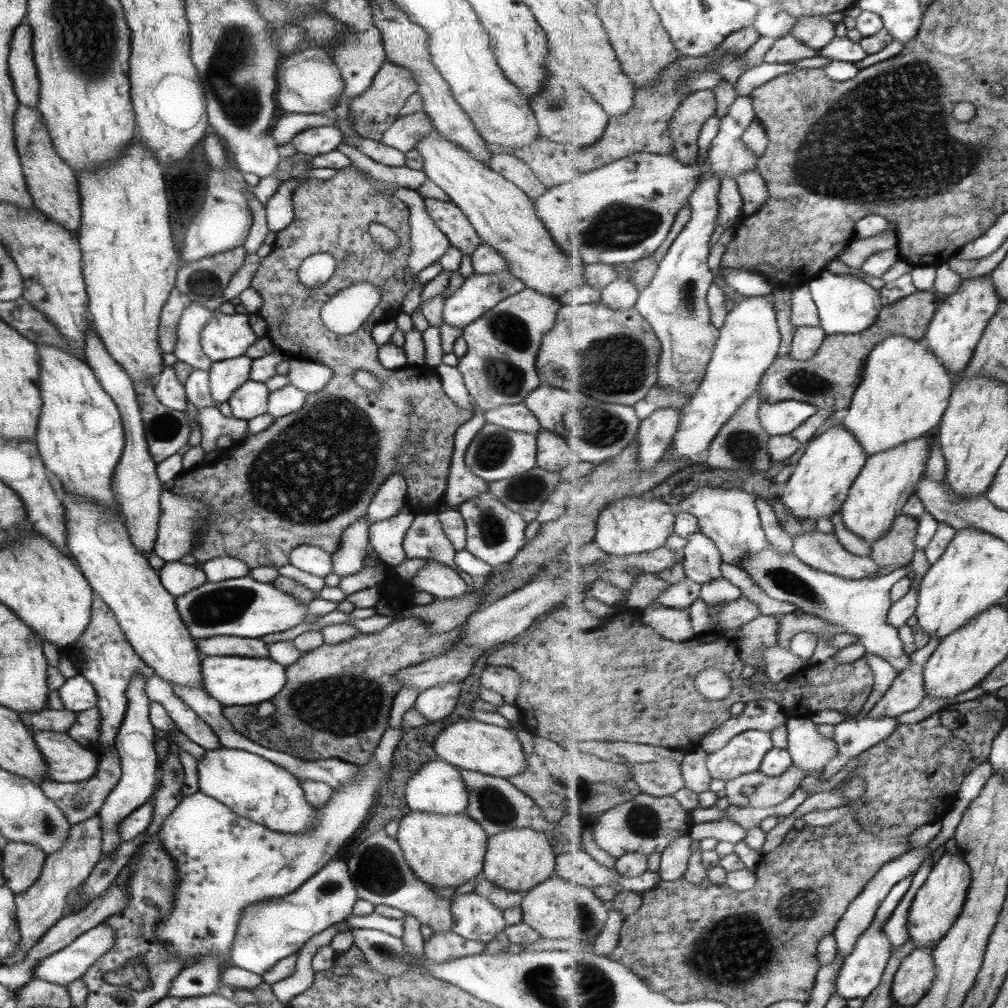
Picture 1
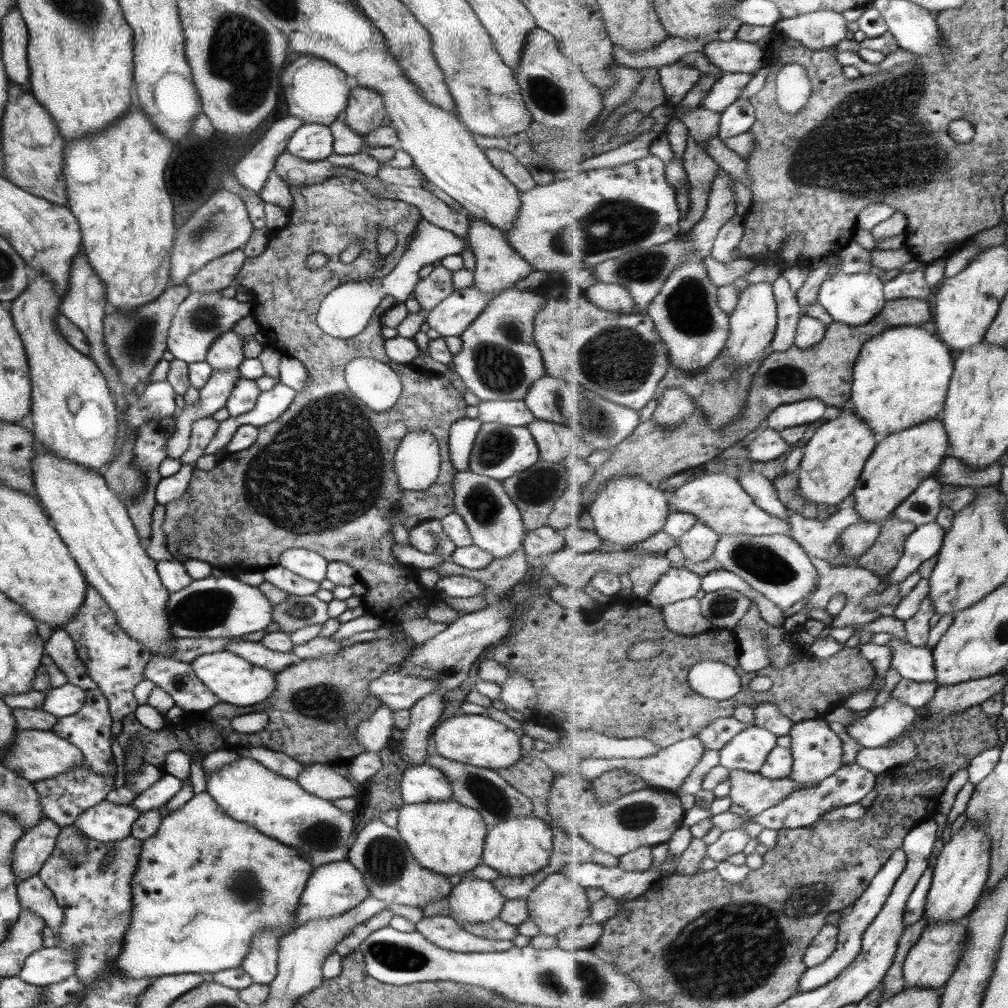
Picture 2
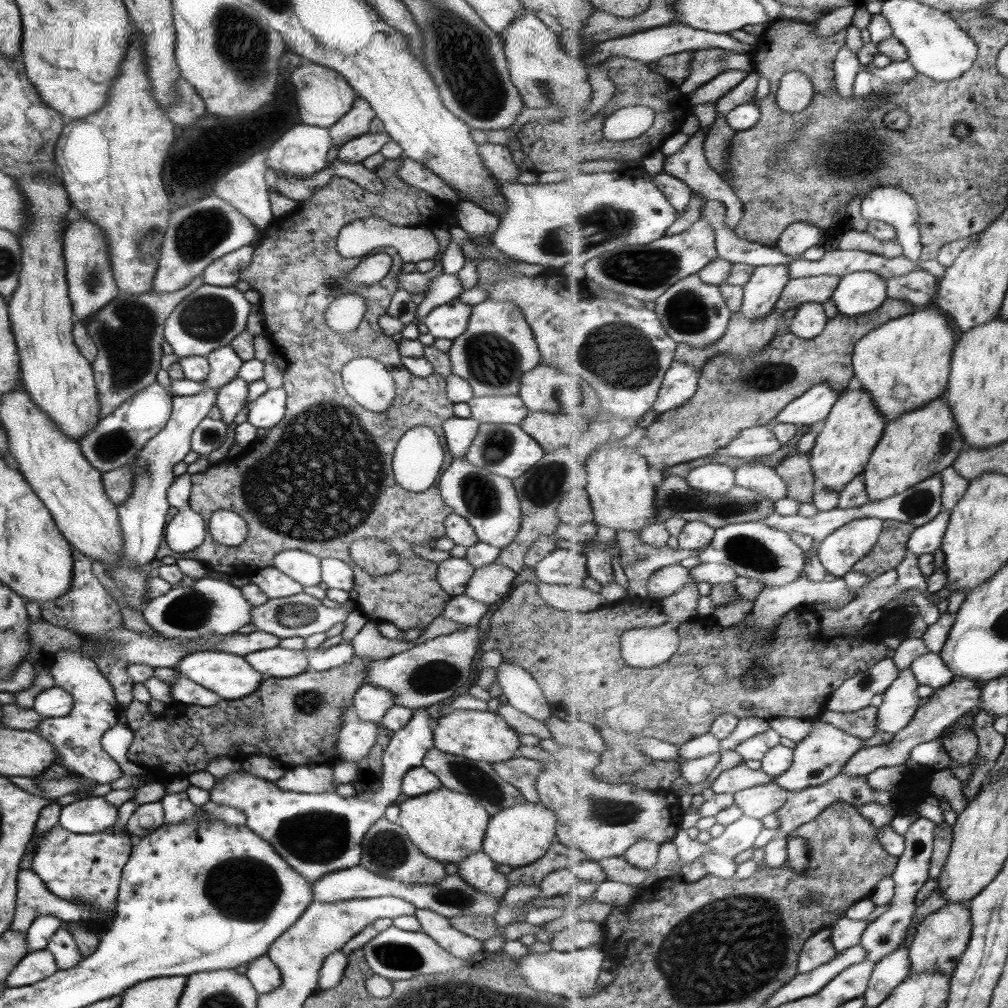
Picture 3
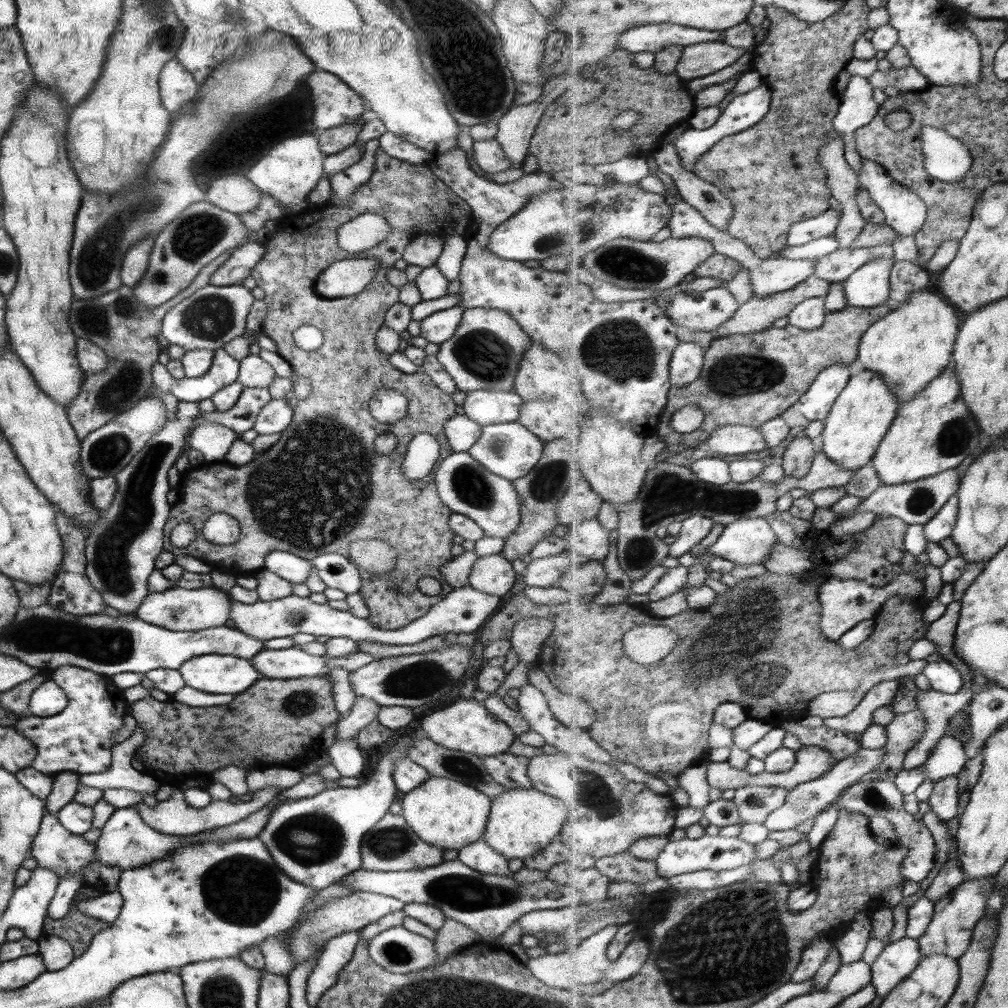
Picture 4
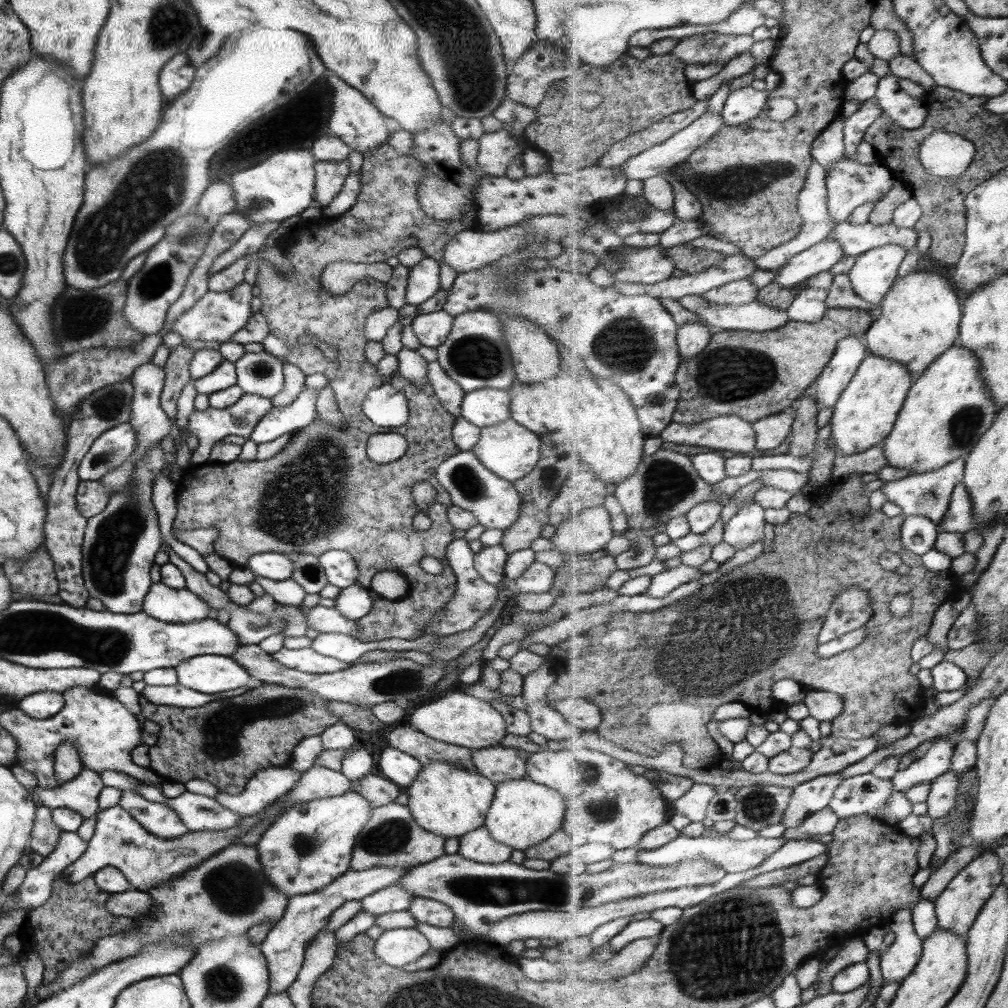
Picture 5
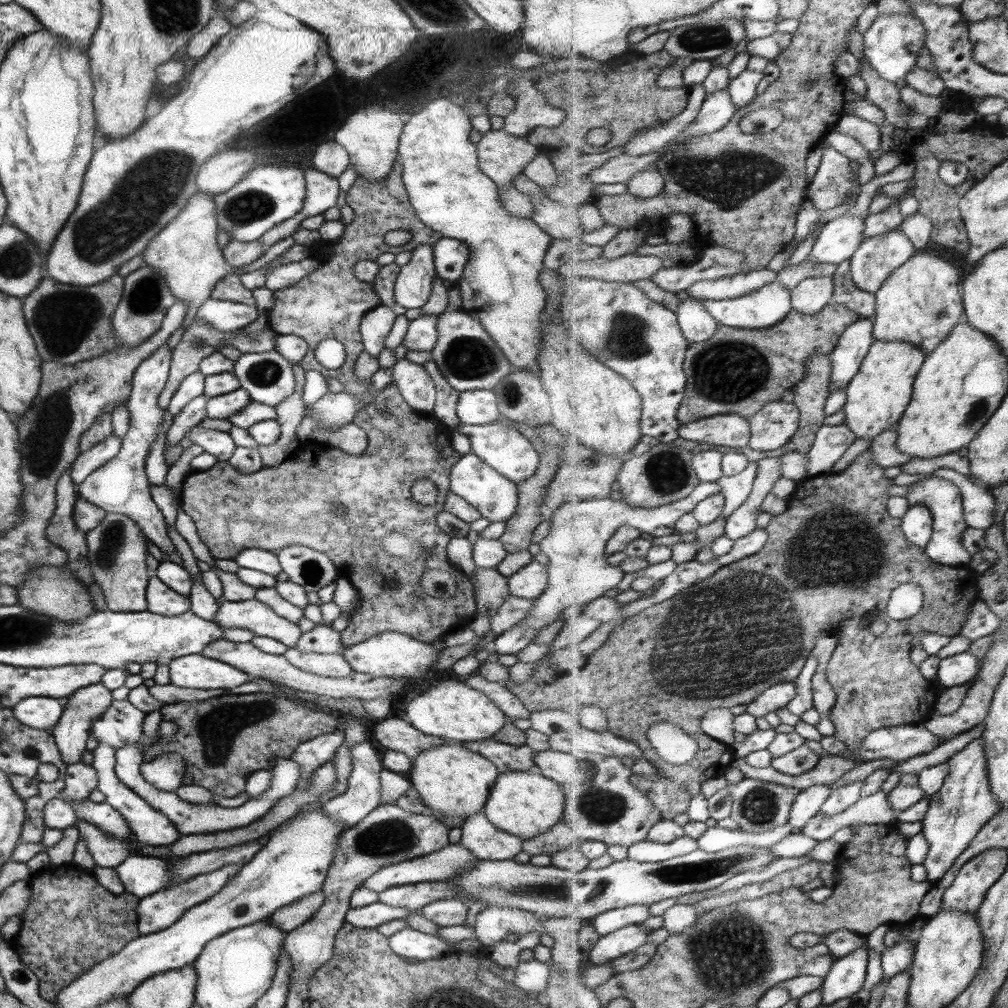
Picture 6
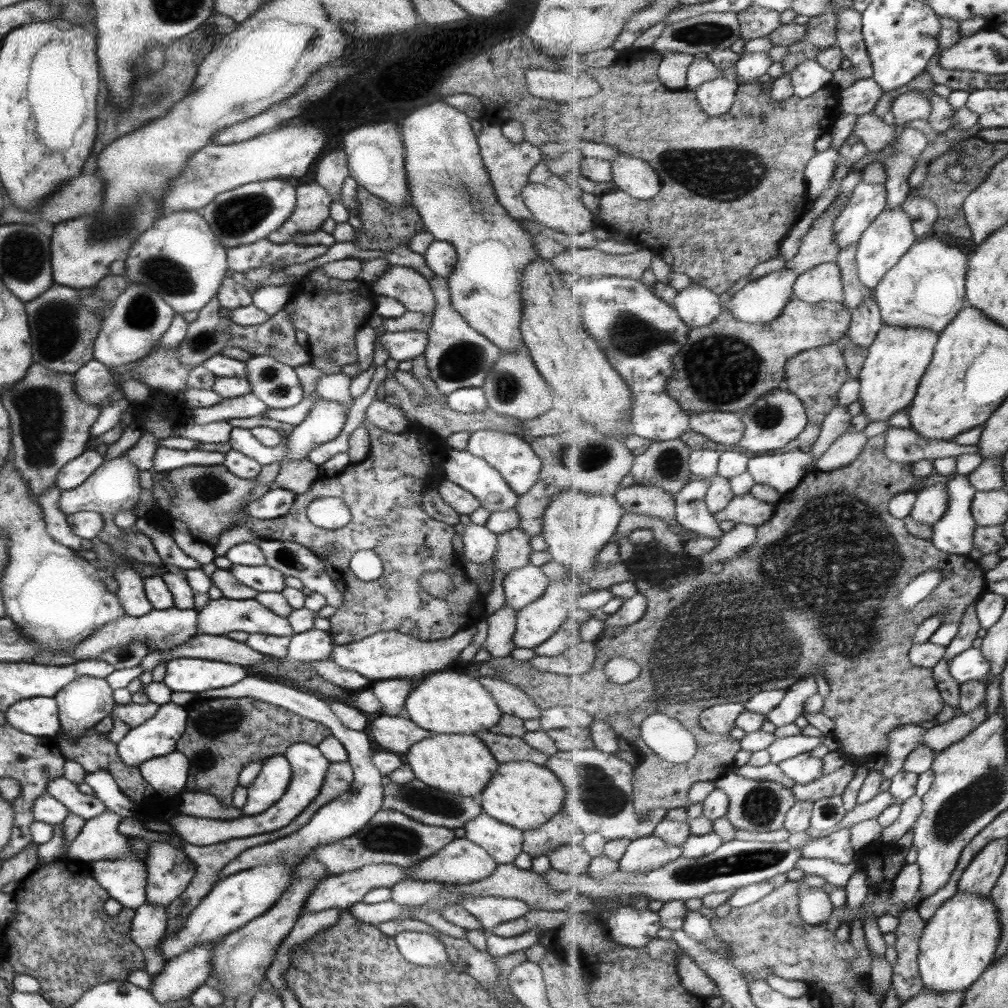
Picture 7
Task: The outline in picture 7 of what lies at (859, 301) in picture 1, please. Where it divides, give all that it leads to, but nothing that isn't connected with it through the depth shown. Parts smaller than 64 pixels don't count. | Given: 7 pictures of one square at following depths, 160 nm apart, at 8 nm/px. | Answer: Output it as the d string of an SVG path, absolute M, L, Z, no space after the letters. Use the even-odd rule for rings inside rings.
M903 206L883 211L871 226L863 233L858 242L856 254L859 280L867 287L876 289L879 283L899 261L910 251L910 248L917 243L918 236L914 231L914 224L911 217L906 213Z

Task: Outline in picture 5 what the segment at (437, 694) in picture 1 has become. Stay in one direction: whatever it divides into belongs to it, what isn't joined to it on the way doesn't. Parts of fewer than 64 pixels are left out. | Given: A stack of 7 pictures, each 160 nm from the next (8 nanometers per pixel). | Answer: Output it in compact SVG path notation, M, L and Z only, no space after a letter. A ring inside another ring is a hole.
M353 788L339 796L303 801L284 808L255 844L267 882L288 897L325 888L348 871L355 837L371 811L372 804Z

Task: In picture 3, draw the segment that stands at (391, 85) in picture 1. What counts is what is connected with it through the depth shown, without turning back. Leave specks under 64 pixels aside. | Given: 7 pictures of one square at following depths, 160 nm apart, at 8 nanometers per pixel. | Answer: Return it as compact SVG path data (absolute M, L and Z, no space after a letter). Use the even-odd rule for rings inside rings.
M355 96L351 108L329 128L331 146L341 146L368 133L369 124L375 117L370 104L365 99Z

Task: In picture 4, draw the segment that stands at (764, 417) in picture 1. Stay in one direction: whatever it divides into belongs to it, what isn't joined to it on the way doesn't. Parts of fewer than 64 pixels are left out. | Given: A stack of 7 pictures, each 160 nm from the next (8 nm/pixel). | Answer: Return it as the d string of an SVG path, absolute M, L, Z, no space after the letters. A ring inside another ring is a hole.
M844 362L824 368L818 374L812 387L793 408L799 410L809 422L824 421L831 413L840 392L847 386L850 378L849 364Z

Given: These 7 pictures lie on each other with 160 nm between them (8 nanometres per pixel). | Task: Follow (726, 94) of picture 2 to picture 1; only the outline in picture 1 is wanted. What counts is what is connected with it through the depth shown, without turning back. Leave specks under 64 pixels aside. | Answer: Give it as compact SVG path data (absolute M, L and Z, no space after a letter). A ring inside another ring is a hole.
M764 62L755 68L745 71L738 82L735 84L737 96L751 96L751 93L766 82L773 80L781 75L794 70L794 63L789 64L771 64ZM710 118L705 122L698 141L698 163L699 166L703 166L705 175L699 179L700 184L695 187L689 199L693 215L659 263L655 280L645 291L640 292L639 300L634 306L650 321L656 335L662 341L658 385L687 394L695 394L701 386L721 330L712 323L711 309L707 302L708 290L716 283L715 274L709 268L708 260L712 257L709 242L718 225L721 186L721 179L709 168L707 158L711 152L711 144L719 133L720 122L717 118Z

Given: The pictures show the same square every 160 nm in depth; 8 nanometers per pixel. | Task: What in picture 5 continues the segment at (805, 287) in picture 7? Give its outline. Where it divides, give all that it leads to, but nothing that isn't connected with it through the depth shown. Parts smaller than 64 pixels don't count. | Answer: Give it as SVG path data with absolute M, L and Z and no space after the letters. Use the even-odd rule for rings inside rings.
M806 288L786 310L790 320L801 322L819 322L827 312L826 298L828 290L824 288Z

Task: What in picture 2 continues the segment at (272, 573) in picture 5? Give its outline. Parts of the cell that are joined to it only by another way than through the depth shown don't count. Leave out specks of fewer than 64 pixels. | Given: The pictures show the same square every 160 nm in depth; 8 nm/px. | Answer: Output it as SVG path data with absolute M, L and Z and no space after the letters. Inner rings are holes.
M287 548L278 560L278 564L283 568L318 583L325 578L327 563L328 560L316 552L304 548Z

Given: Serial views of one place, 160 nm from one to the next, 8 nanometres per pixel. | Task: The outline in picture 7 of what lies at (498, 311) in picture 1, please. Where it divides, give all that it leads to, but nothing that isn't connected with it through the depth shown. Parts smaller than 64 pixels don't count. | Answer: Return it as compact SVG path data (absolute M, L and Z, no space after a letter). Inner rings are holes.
M433 276L429 280L434 296L434 311L426 330L428 343L423 351L429 378L435 383L437 390L447 396L458 388L479 388L489 374L495 361L502 355L502 350L491 344L484 336L472 329L467 321L451 306L448 283L445 278Z

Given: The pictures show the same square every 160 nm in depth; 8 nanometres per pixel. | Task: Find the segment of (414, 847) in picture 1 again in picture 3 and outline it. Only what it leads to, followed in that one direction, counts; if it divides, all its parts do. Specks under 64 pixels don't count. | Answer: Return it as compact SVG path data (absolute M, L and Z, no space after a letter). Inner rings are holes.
M441 786L427 794L414 796L398 805L396 823L419 852L437 862L456 864L479 852L485 836L489 815L474 798Z

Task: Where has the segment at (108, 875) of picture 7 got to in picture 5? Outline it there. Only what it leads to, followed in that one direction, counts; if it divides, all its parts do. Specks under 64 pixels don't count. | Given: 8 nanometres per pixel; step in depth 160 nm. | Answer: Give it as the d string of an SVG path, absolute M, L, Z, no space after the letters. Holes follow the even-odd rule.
M119 805L99 810L97 811L98 817L94 833L87 841L86 849L75 862L61 871L59 877L62 878L63 882L73 885L81 882L86 876L92 876L99 869L111 866L123 874L131 889L147 892L153 886L171 882L171 879L181 876L194 864L232 844L232 840L236 840L238 836L248 832L258 822L258 818L268 812L268 808L270 805L251 816L241 817L234 827L225 830L187 832L172 839L162 839L147 832Z

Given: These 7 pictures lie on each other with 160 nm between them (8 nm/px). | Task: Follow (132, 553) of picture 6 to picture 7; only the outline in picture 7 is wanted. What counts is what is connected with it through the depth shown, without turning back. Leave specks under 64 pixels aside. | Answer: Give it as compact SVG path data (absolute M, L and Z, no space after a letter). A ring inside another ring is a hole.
M118 565L110 572L110 576L117 583L114 595L126 616L139 618L151 612L153 607L146 599L143 578L133 568L129 565Z

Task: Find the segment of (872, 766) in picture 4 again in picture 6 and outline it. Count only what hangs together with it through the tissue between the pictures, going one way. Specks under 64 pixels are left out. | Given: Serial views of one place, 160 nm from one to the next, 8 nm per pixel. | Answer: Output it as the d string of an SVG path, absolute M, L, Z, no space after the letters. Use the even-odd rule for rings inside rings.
M815 785L803 789L795 799L789 824L798 829L807 826L809 821L820 812L831 793L831 785Z

